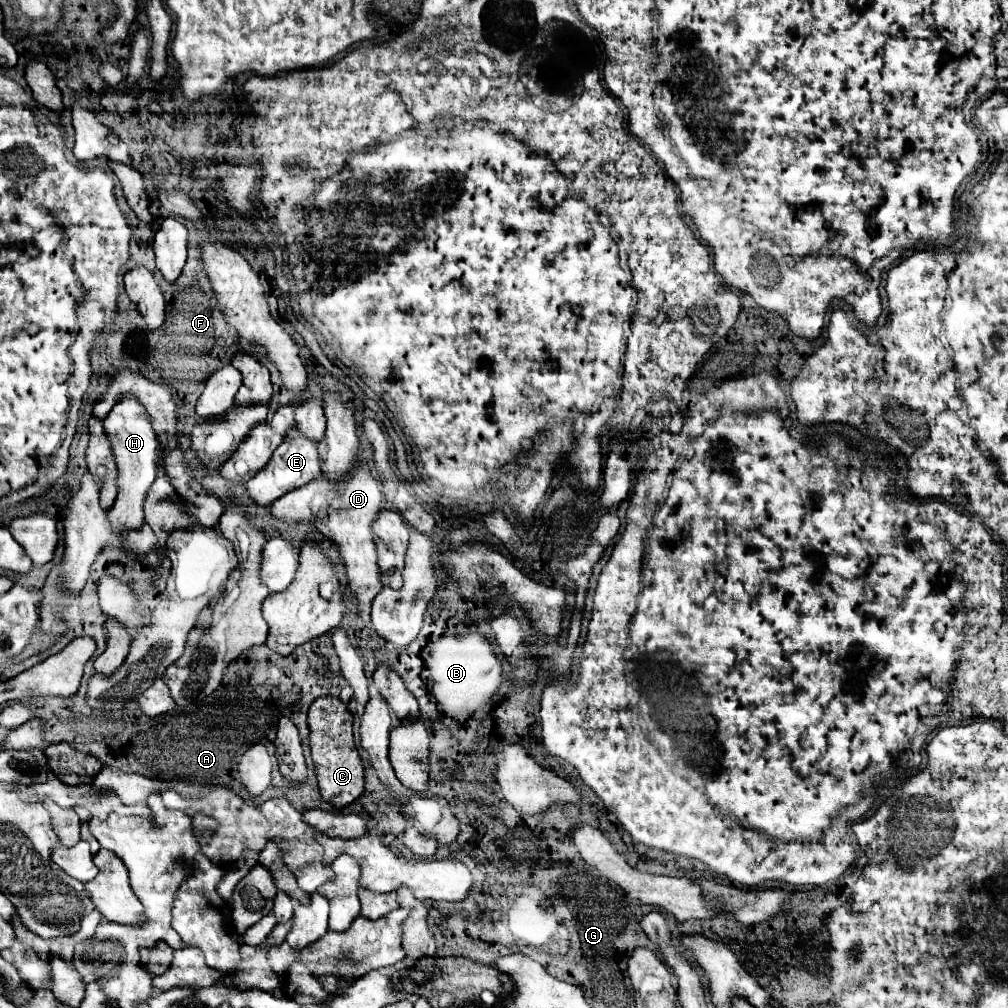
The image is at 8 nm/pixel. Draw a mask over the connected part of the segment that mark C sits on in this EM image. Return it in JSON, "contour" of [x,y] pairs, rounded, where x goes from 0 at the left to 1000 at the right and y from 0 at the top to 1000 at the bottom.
{"contour":[[[317,691],[308,699],[306,705],[308,743],[315,769],[315,781],[319,791],[335,803],[347,799],[361,787],[361,759],[351,739],[349,715],[349,707],[335,691]]]}

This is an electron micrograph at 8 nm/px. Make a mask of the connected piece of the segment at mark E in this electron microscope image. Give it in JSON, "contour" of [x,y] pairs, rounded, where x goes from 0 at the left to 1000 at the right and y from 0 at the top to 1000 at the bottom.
{"contour":[[[294,424],[286,426],[284,436],[278,439],[278,443],[270,449],[266,461],[262,465],[258,465],[246,479],[246,493],[252,499],[258,501],[266,501],[270,497],[274,497],[278,491],[300,483],[302,479],[313,475],[313,471],[317,471],[317,455],[315,455],[315,447],[313,447],[313,439],[308,438],[300,428],[296,428]]]}

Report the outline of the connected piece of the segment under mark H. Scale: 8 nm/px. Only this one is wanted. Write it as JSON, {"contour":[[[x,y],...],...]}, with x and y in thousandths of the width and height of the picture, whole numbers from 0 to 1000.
{"contour":[[[123,390],[117,396],[117,400],[103,416],[103,422],[107,424],[107,434],[111,436],[111,445],[117,461],[117,493],[107,507],[107,515],[111,515],[111,523],[115,523],[115,531],[119,531],[119,527],[139,525],[143,519],[143,495],[149,481],[155,475],[157,436],[151,426],[151,416],[145,404],[131,390]]]}

